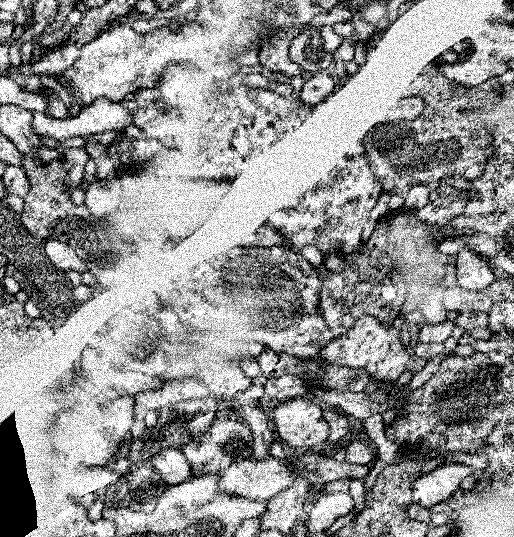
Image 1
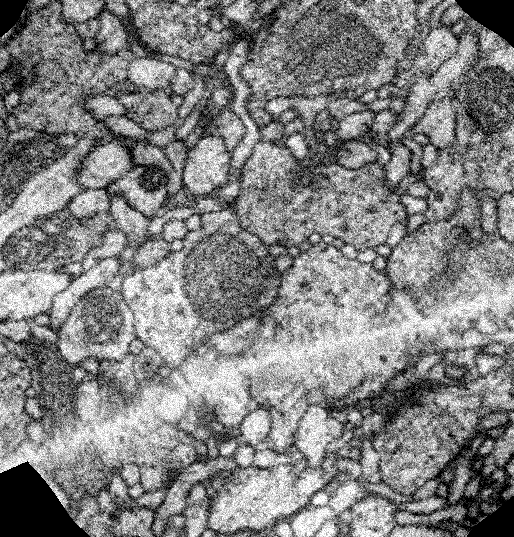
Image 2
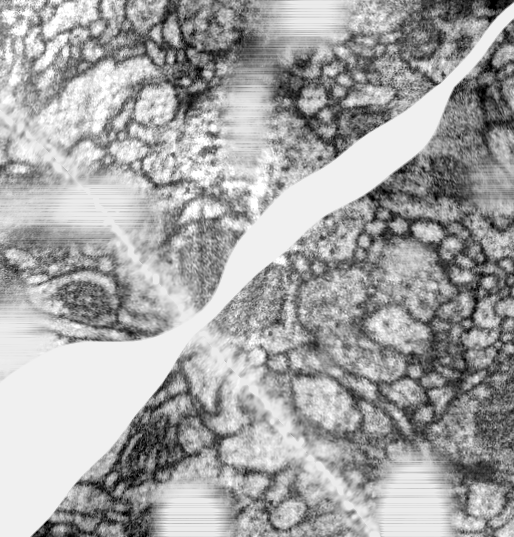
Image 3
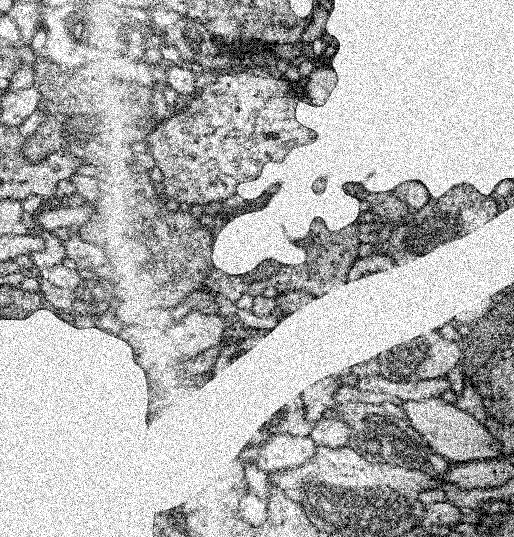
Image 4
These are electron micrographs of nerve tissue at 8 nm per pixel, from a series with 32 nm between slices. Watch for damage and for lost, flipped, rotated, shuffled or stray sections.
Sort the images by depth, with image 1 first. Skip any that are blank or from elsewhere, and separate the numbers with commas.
1, 3, 4, 2

